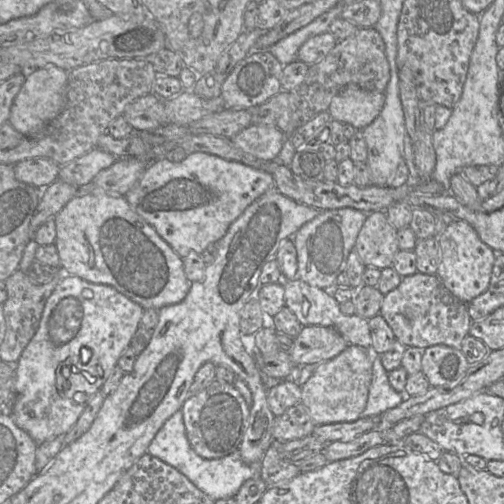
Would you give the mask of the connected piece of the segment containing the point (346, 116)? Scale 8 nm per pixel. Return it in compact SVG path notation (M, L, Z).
M349 84L333 97L327 111L333 119L363 130L380 114L384 103L384 92Z

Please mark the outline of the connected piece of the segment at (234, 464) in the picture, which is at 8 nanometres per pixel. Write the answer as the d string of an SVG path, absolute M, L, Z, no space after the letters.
M181 410L166 420L149 444L147 453L176 468L213 501L235 497L245 481L261 476L262 461L246 464L238 449L218 459L199 456L188 441Z

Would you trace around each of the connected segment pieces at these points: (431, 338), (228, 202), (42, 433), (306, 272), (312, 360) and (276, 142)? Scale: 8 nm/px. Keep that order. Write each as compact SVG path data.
M418 271L402 277L400 284L384 295L380 315L398 342L421 350L435 345L460 349L462 340L469 335L473 321L467 304L457 299L436 274L426 275Z
M194 152L180 162L167 158L151 162L124 197L185 258L190 252L201 254L209 244L216 244L244 210L271 189L275 189L275 182L268 172L213 154Z
M64 274L45 304L36 334L23 350L15 365L15 401L10 413L14 423L28 433L38 445L56 437L63 437L75 425L90 399L101 389L112 373L122 353L130 346L134 334L141 325L143 313L144 308L141 305L132 301L112 286L93 284L77 276Z
M354 208L322 210L295 233L293 241L297 252L295 279L323 290L332 290L340 273L346 272L347 260L367 214Z
M303 326L293 339L289 355L296 366L319 364L333 359L348 345L344 337L332 327Z
M250 125L231 138L243 152L262 160L277 160L287 136L274 126Z

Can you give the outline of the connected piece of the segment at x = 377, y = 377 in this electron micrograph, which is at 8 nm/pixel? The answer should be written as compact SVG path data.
M374 355L372 381L362 417L379 417L406 399L404 393L397 392L390 385L388 373L382 365L380 355Z

